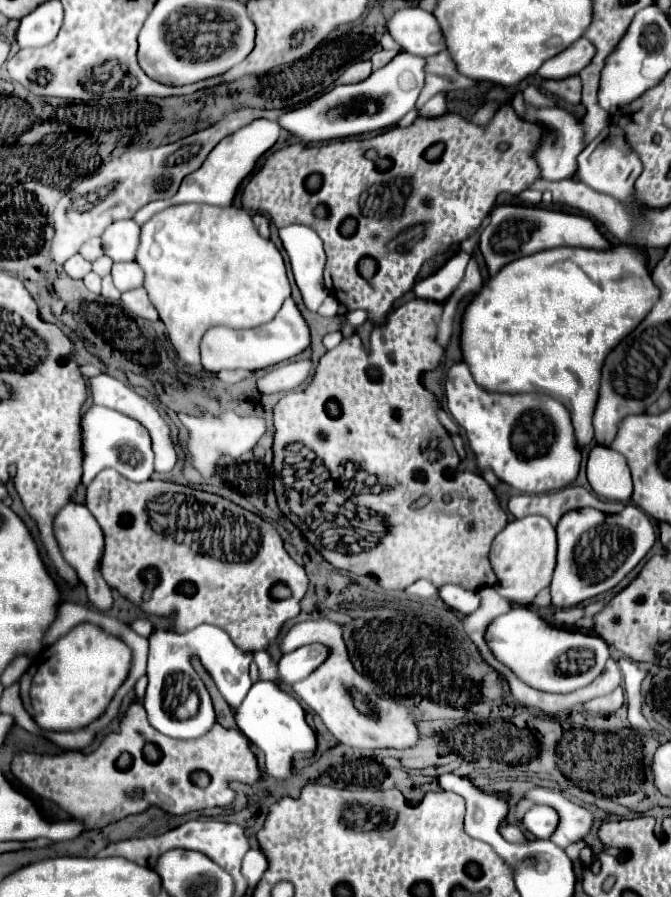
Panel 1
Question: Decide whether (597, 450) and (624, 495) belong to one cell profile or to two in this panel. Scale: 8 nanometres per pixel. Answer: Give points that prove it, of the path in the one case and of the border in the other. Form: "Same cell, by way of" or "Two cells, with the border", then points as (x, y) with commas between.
Same cell, by way of (607, 472)

